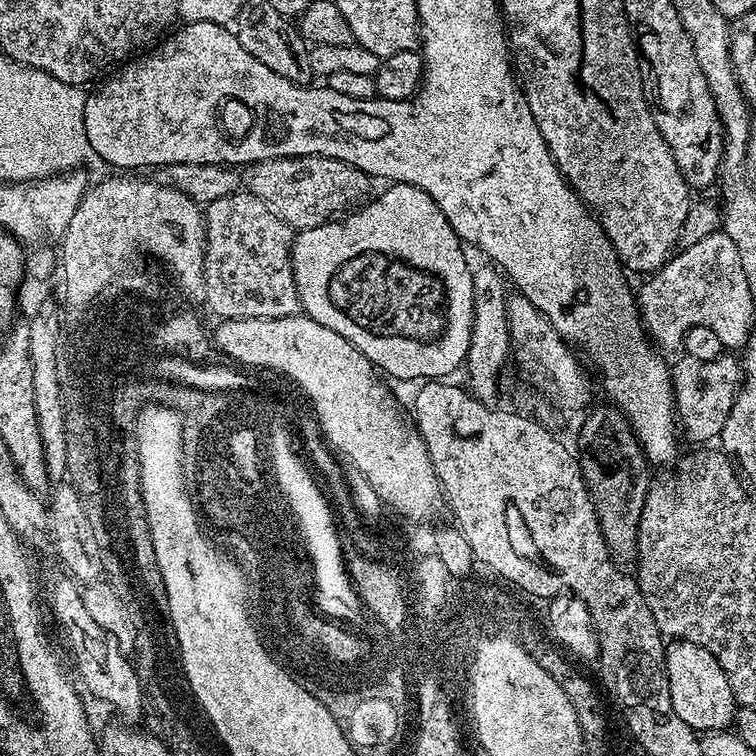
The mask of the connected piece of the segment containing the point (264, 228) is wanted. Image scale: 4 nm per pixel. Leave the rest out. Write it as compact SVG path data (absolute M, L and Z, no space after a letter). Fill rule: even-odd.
M237 190L226 198L205 205L204 208L204 298L203 303L208 304L210 311L220 320L237 320L238 318L286 318L295 316L301 311L298 290L294 286L294 274L292 273L292 241L294 229L288 225L278 214L265 206L265 203L252 193Z

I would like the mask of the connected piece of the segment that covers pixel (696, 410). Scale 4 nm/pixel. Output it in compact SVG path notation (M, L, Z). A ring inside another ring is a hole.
M725 354L710 362L702 362L702 358L681 355L680 361L671 365L678 424L683 435L685 432L696 444L704 444L707 440L715 441L722 426L726 426L726 418L730 418L734 398L738 394L740 385L744 383L740 360L732 356L735 355Z

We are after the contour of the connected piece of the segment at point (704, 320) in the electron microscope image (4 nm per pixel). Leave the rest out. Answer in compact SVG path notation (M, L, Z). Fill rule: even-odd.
M724 231L715 232L694 246L680 248L673 260L665 259L660 269L638 288L638 307L640 320L649 340L661 350L679 349L684 342L684 335L694 326L706 326L722 338L726 350L743 349L749 343L748 335L752 332L754 309L750 306L750 285L746 282L746 273L742 271L742 262L738 259L738 250L734 242Z

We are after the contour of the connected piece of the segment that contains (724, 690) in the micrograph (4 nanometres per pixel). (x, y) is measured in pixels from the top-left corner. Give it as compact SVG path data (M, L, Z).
M676 640L667 645L666 659L670 698L674 702L674 710L678 718L682 718L682 722L686 722L686 726L690 726L698 734L711 734L731 729L738 705L730 678L726 670L718 666L718 658L714 658L710 650L694 642Z

